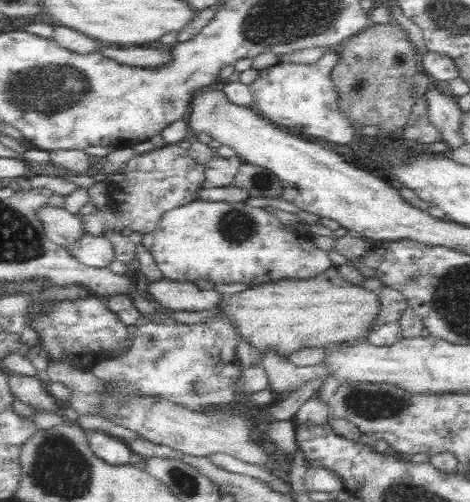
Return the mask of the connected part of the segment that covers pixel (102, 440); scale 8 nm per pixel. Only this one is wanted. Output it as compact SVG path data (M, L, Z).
M83 428L90 449L109 464L126 464L132 455L131 443L101 430Z

